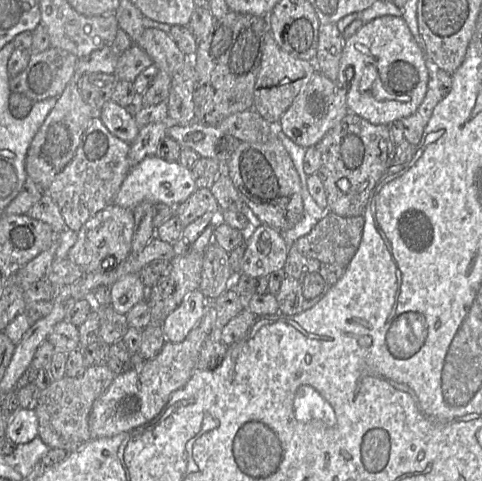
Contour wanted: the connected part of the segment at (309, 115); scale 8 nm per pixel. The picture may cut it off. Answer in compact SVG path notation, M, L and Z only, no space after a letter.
M316 72L289 109L279 120L283 133L305 149L315 147L326 133L349 113L342 88L320 72Z

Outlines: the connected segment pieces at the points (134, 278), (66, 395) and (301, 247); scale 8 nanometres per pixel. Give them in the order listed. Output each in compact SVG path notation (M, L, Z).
M138 273L127 274L110 287L110 306L126 315L136 304L146 300L147 291Z
M89 366L80 377L66 375L40 391L35 413L38 418L38 437L50 449L72 452L92 439L89 417L94 402L107 390L114 380L114 373L105 366Z
M328 212L310 233L296 240L290 248L325 265L346 268L359 248L364 222L363 215L343 217Z

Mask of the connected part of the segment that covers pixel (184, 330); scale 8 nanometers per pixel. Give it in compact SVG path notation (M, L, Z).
M200 290L188 294L161 326L166 342L183 341L202 318L205 310L206 298Z

